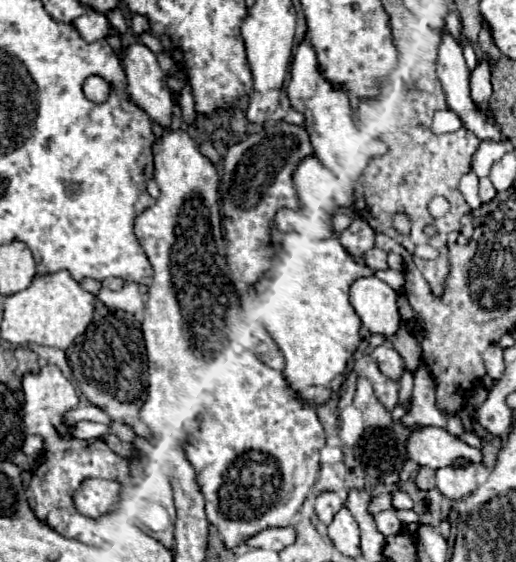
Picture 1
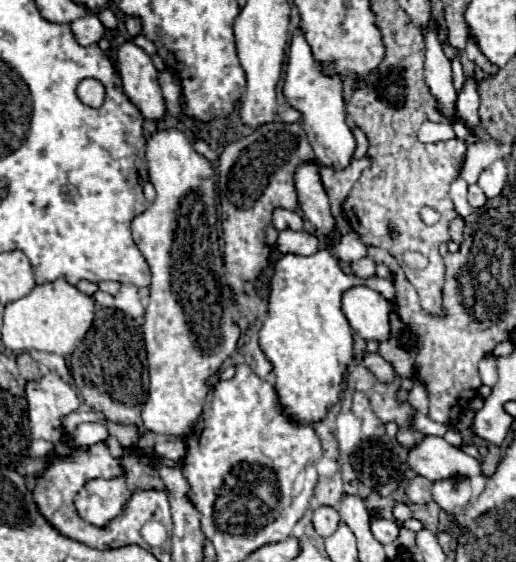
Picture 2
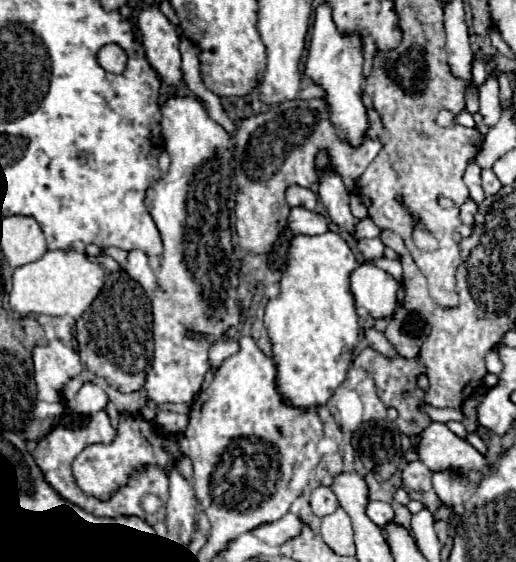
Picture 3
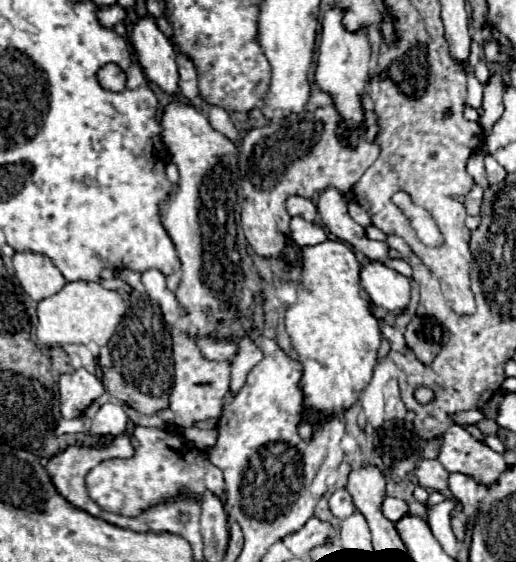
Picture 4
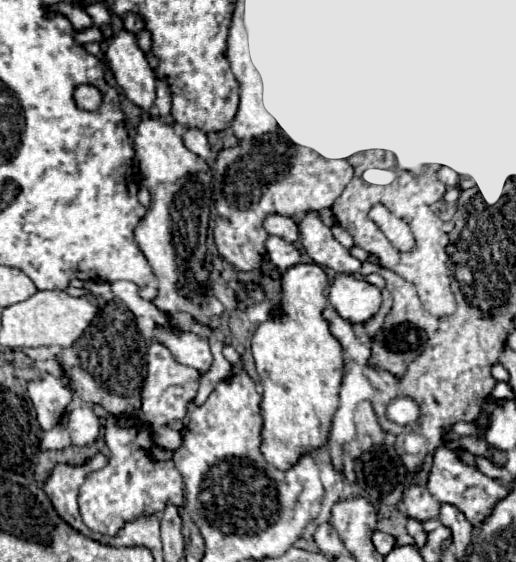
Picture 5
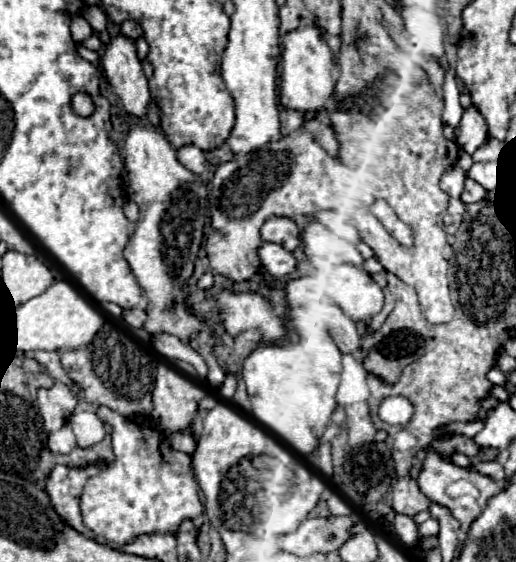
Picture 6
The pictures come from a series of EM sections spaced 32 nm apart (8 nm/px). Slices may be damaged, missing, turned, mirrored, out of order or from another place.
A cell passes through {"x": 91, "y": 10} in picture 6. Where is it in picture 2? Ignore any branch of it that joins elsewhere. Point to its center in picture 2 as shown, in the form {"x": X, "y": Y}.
{"x": 109, "y": 20}

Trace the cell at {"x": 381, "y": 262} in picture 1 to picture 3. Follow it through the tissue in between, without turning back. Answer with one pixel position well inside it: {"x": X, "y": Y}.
{"x": 371, "y": 249}

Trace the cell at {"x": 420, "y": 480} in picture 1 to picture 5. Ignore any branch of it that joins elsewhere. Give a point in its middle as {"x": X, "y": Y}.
{"x": 420, "y": 504}

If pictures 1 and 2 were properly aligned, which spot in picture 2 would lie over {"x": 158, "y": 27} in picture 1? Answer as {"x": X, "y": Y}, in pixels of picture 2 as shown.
{"x": 151, "y": 30}

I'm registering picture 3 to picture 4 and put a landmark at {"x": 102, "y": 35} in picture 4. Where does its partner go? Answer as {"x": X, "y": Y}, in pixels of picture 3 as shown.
{"x": 105, "y": 15}

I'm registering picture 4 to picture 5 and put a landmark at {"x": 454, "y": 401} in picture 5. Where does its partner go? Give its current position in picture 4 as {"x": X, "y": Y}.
{"x": 469, "y": 392}

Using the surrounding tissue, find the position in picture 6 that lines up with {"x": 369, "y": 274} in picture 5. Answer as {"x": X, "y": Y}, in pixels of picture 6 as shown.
{"x": 373, "y": 274}

